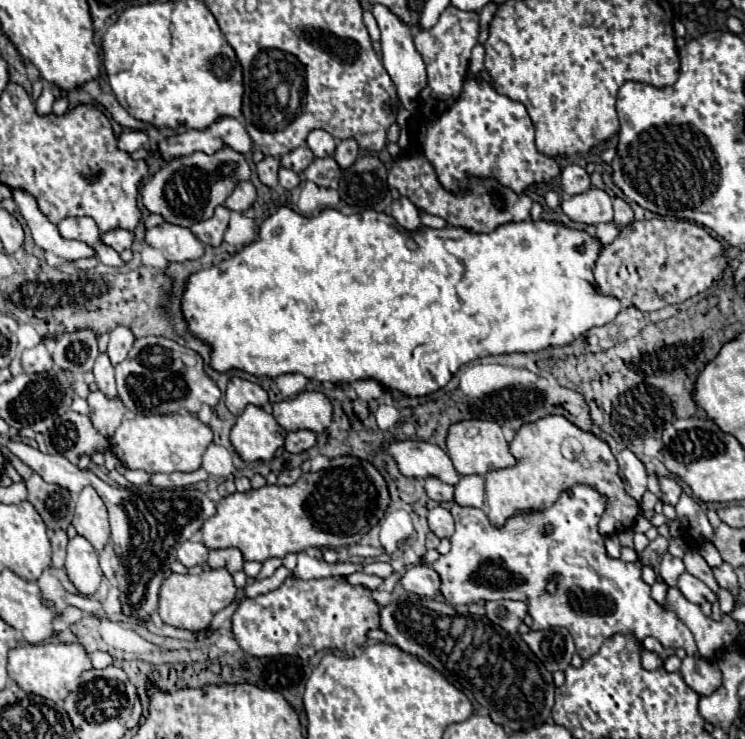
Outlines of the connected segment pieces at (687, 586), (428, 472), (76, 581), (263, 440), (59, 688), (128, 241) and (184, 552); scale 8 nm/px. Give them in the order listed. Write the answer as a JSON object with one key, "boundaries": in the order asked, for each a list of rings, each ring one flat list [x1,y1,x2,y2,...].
{"boundaries":[[[684,572,682,576,678,576,678,590,694,604,702,604,702,602,714,602,716,594,698,578,694,578,692,574]],[[396,440,384,446,384,452,390,454,398,470,404,476,412,478,426,478,426,476,438,476,446,484,458,482,458,472,452,466,452,460,448,454,428,442,416,442,416,440]],[[74,536,68,542,68,556,64,566,72,584,84,596,92,596,102,580,102,570,98,566,98,554,84,536]],[[246,406,246,410,238,416,230,440,236,448,236,452,246,462,264,460,268,462,274,452,284,446,286,430,274,420,270,412,266,412,260,406]],[[24,644,8,654,8,676,24,690,62,702,80,684,80,674,90,670,90,658,80,644]],[[110,230,110,232,104,234,104,242,108,246,112,246,116,252,120,252,120,250,132,246,134,234,130,230]],[[186,540,186,542,178,548,178,560,180,560,186,568,192,568,192,566,196,566,196,564,206,562,206,552,208,552,208,548,206,548,202,542]]]}

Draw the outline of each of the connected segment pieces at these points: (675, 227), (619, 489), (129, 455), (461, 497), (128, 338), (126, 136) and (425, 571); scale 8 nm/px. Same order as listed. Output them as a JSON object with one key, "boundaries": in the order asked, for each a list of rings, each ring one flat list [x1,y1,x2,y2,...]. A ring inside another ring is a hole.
{"boundaries":[[[642,220,642,222,632,222,628,224,612,244,608,244,602,254,598,256,594,278,602,294,610,294,620,298,624,304,632,304,638,310,644,312,654,312,660,310,668,304,684,302,706,288,710,288,726,270,728,258,724,256,722,244,712,238,702,226,688,222,688,220]],[[546,416,524,424,510,442,510,452,516,458,514,466,486,474,486,504,490,502,488,518,494,526,502,526,506,518,518,512,548,508,566,488,572,488,574,484,598,488,598,492,606,496,608,504,614,506,606,508,608,534,624,532,634,524,640,506,626,494,622,478,618,476,618,462,610,446,596,434,580,430,564,416]],[[128,410,118,430,110,438,110,450,120,458,122,464,126,464,126,468,138,468,150,474,198,470,208,444,212,444,212,430,202,424,196,414,139,416]],[[462,476,454,486,454,502,460,506,482,508,484,504,484,478,482,476]],[[118,326,118,328,114,328,114,330,110,332,108,356,110,356,112,364,118,364,118,362,122,362,122,360,128,356,128,352,130,352,134,340,136,340,134,334,132,334,130,328,126,328,126,326]],[[130,130,130,132,122,132,122,134,118,136,118,148,120,148,120,150,126,150,126,152,134,152,134,150,142,148,144,144,148,144,146,132]],[[426,564,412,566,400,578,400,586,418,596,436,596,440,592,440,576]]]}

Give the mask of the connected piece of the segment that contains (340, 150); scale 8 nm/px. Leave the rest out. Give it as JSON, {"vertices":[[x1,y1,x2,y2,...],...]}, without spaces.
{"vertices":[[340,140,334,152,334,160,338,162,340,168,348,168,360,154,358,142,356,140]]}

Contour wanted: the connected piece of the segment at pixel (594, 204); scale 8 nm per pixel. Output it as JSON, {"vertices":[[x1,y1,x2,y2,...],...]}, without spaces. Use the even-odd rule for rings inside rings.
{"vertices":[[590,188,582,194,570,196,562,200,560,206,574,222,600,224,612,220,612,198,600,188]]}

